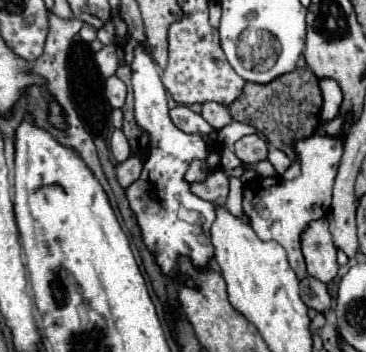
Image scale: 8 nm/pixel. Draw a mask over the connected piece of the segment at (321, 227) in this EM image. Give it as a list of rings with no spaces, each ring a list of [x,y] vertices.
[[[320,218],[316,222],[310,222],[300,240],[308,274],[318,278],[320,282],[330,282],[338,272],[338,264],[336,246],[332,244],[332,236],[328,230],[328,220]]]

